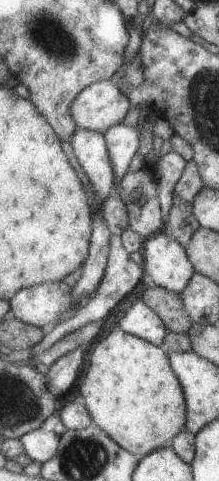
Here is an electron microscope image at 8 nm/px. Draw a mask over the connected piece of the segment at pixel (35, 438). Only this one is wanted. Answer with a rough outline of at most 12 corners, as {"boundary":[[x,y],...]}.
{"boundary":[[40,428],[19,439],[40,464],[56,456],[60,436]]}

